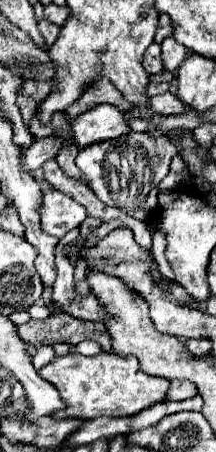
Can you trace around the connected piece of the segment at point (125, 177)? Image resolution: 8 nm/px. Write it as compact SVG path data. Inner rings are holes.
M130 133L130 135L122 135L118 139L110 139L110 141L100 141L94 145L88 145L86 149L78 151L76 157L76 165L82 171L82 175L86 177L86 183L90 185L90 189L110 207L116 207L120 211L132 213L134 219L142 219L148 221L154 215L154 209L158 207L158 185L160 181L168 175L170 171L170 159L176 155L176 147L172 143L168 143L166 139L152 139L146 137L144 133Z

